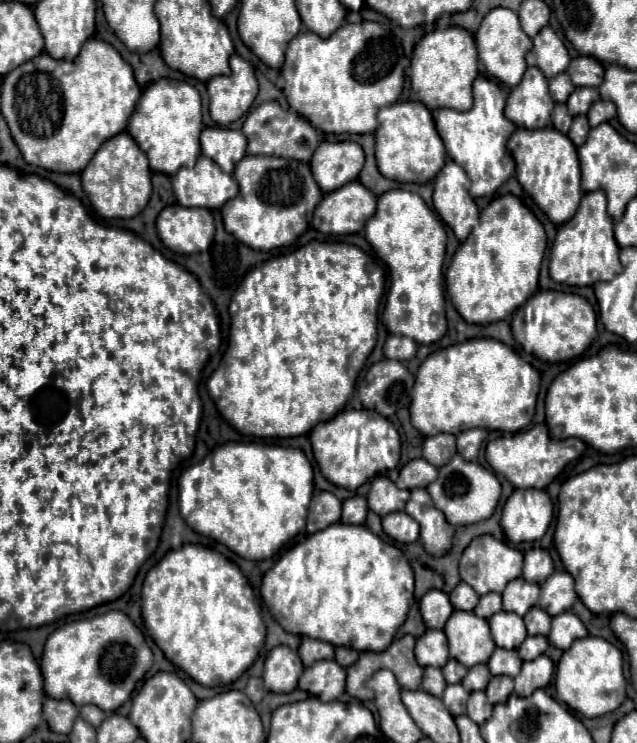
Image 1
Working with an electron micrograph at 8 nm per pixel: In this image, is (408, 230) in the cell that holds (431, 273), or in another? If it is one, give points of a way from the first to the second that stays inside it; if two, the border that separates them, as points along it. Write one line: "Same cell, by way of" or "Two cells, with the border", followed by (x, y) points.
Same cell, by way of (436, 246), (418, 244)

